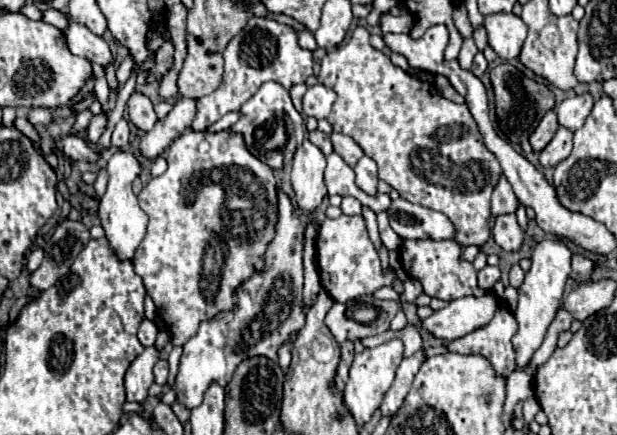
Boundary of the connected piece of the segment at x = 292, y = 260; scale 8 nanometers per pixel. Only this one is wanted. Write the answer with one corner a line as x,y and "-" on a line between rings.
278,191
278,225
276,225
276,237
274,241
268,245
266,251
266,267
264,271
252,275
240,289
238,289
238,305
228,311
228,313
220,313
210,321
204,321
198,329
198,333
194,337
188,339
188,343
184,345
184,353
180,357
180,367
178,367
178,375
174,379
172,389
176,391
176,399
188,407
194,409
202,403
204,391
208,389
208,385
212,381
218,381
222,387
228,385
228,381
232,379
234,369
248,357
254,355
262,355
268,357
272,361
278,359
278,347
288,339
288,335
292,331
300,331
304,325
304,303
302,303
302,241
304,241
304,227
298,221
294,207
290,203
290,199

